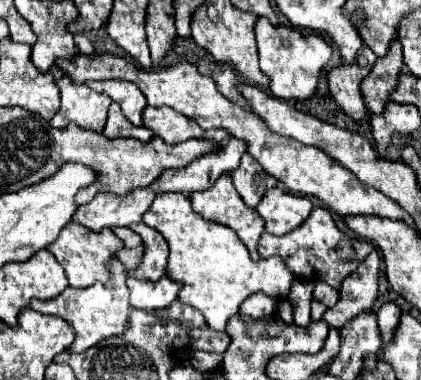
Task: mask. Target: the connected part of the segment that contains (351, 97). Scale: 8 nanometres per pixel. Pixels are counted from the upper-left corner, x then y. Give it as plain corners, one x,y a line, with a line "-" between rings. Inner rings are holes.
369,47
361,49
361,57
353,65
341,65
327,73
329,91
333,99
341,105
345,115
349,115
355,123
367,119
367,107
361,97
361,83
371,73
377,57
369,51

